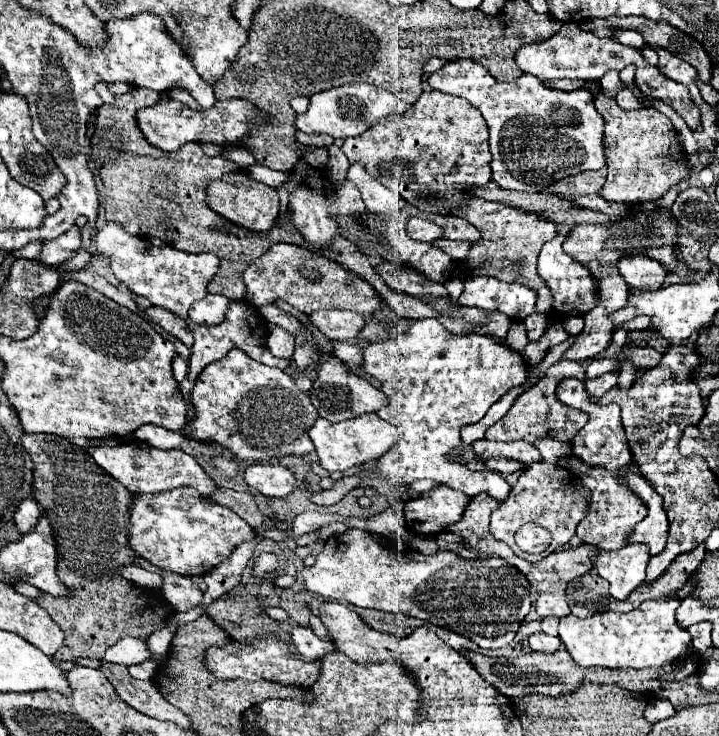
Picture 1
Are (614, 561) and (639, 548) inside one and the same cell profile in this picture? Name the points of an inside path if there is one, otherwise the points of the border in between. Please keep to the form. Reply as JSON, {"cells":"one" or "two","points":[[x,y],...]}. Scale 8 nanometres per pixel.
{"cells":"one","points":[[626,552]]}

